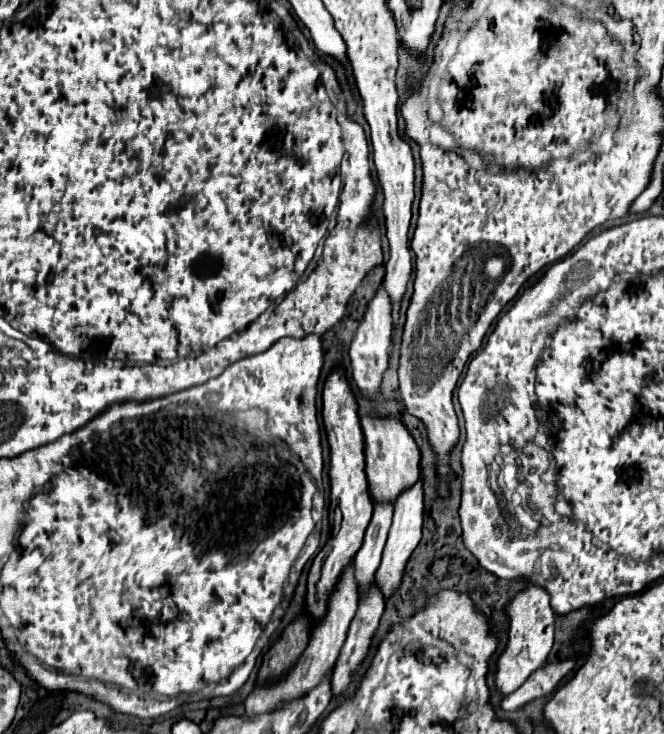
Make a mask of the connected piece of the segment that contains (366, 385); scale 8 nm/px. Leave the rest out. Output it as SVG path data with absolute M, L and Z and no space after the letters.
M384 287L378 289L376 297L370 301L368 311L356 331L356 337L350 347L350 359L352 359L352 377L356 383L356 389L360 395L366 399L376 399L380 393L380 383L382 375L388 369L388 359L390 359L390 337L392 337L392 317L390 317L390 299L384 291Z

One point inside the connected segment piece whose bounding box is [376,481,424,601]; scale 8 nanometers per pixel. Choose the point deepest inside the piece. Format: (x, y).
(404, 535)

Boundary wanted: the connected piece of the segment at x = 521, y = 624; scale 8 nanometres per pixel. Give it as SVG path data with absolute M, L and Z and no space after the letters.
M528 585L524 591L520 591L506 609L510 627L508 627L508 643L504 653L498 657L498 665L496 665L496 675L494 675L494 683L496 689L506 697L508 693L516 691L522 681L526 681L530 677L530 673L534 673L538 667L544 665L552 643L554 643L554 611L550 607L550 597L546 593L546 589L542 589L540 585Z

